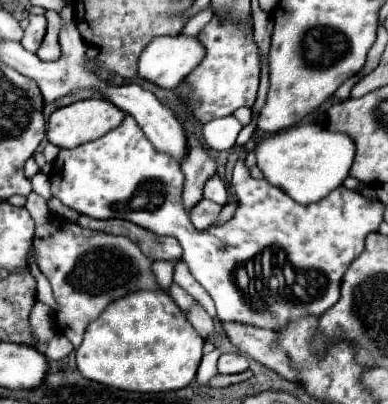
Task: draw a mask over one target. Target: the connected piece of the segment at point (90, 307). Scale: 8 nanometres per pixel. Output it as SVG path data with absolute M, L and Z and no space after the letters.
M37 193L27 195L25 209L35 219L35 241L33 241L33 245L39 253L39 259L37 259L39 269L49 279L49 283L53 287L53 297L59 303L59 311L55 313L57 331L61 335L65 335L73 343L73 347L81 345L87 325L91 321L95 321L103 313L103 309L109 303L113 303L115 299L121 299L121 297L135 293L135 291L157 291L157 289L161 289L155 281L153 271L151 271L153 259L143 255L141 249L129 237L111 235L111 233L93 231L93 229L83 229L77 223L63 223L61 219L51 219L51 213L47 209L47 201Z

